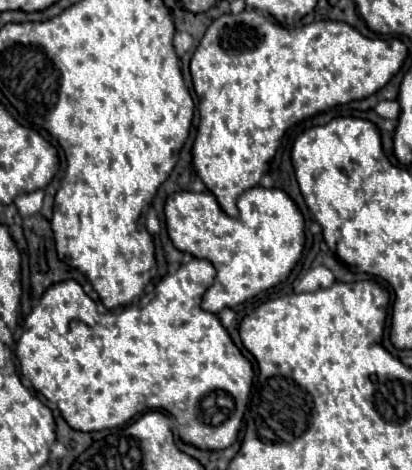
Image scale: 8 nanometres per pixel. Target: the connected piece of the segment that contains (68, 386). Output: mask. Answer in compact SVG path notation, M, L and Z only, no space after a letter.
M193 258L191 262L183 264L175 274L169 274L169 276L163 277L155 285L155 294L149 302L145 304L137 304L133 308L127 308L127 310L133 310L133 312L123 312L123 314L117 314L117 312L107 312L107 314L99 314L97 310L97 304L83 292L81 284L75 282L75 280L65 280L65 282L59 282L59 284L53 284L45 290L45 294L41 296L41 302L33 308L33 312L27 316L25 320L25 332L23 336L19 338L17 342L17 358L21 362L21 374L31 380L33 388L43 394L49 402L55 402L63 414L63 418L67 420L67 424L75 430L81 430L81 432L95 432L95 430L105 430L105 428L115 428L115 426L121 426L125 422L129 422L133 416L137 414L143 414L147 410L163 410L167 412L171 418L173 418L173 424L181 436L181 440L197 446L197 448L205 448L205 450L221 450L221 448L227 448L231 446L235 440L237 440L237 434L239 434L239 428L241 428L241 420L243 420L243 414L245 414L245 408L247 408L247 400L253 386L253 364L241 354L241 350L235 346L235 342L231 340L227 328L221 326L221 320L217 314L213 312L207 312L201 308L201 298L205 294L205 290L213 284L215 280L215 268L209 260L199 260L199 258Z

